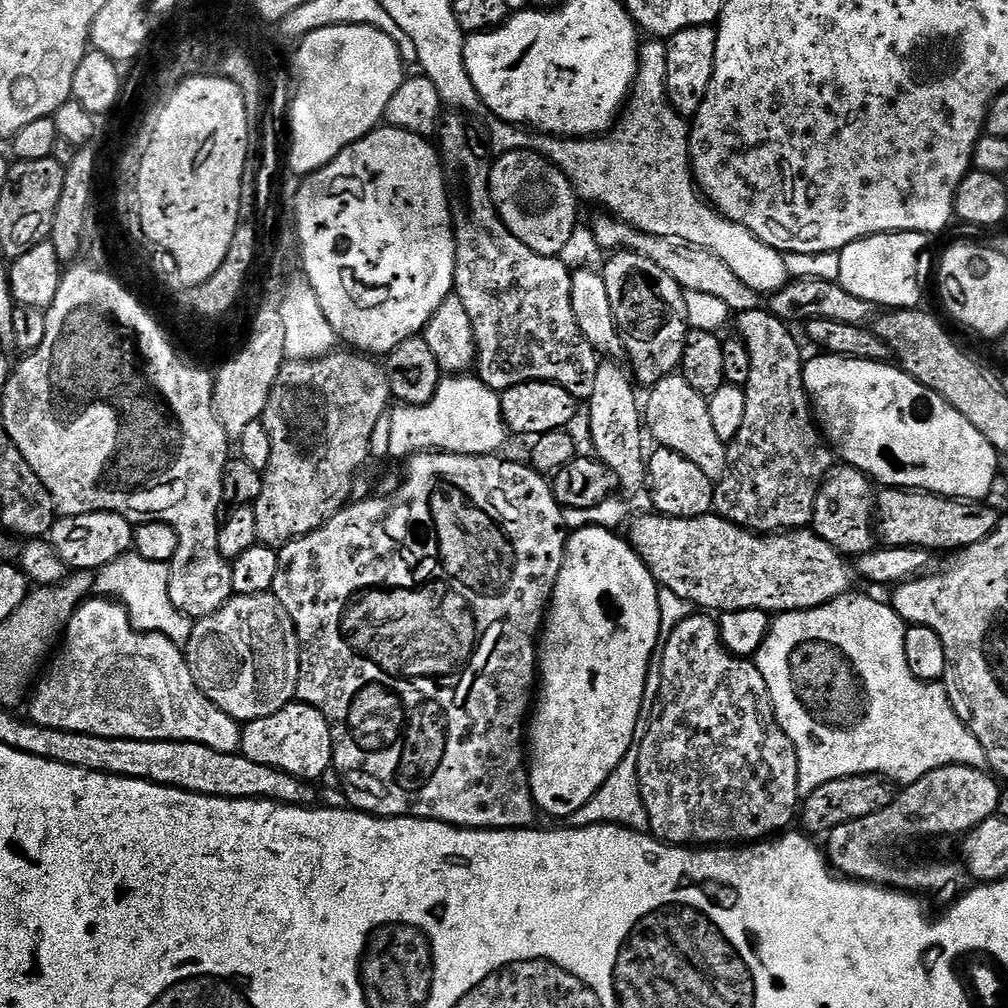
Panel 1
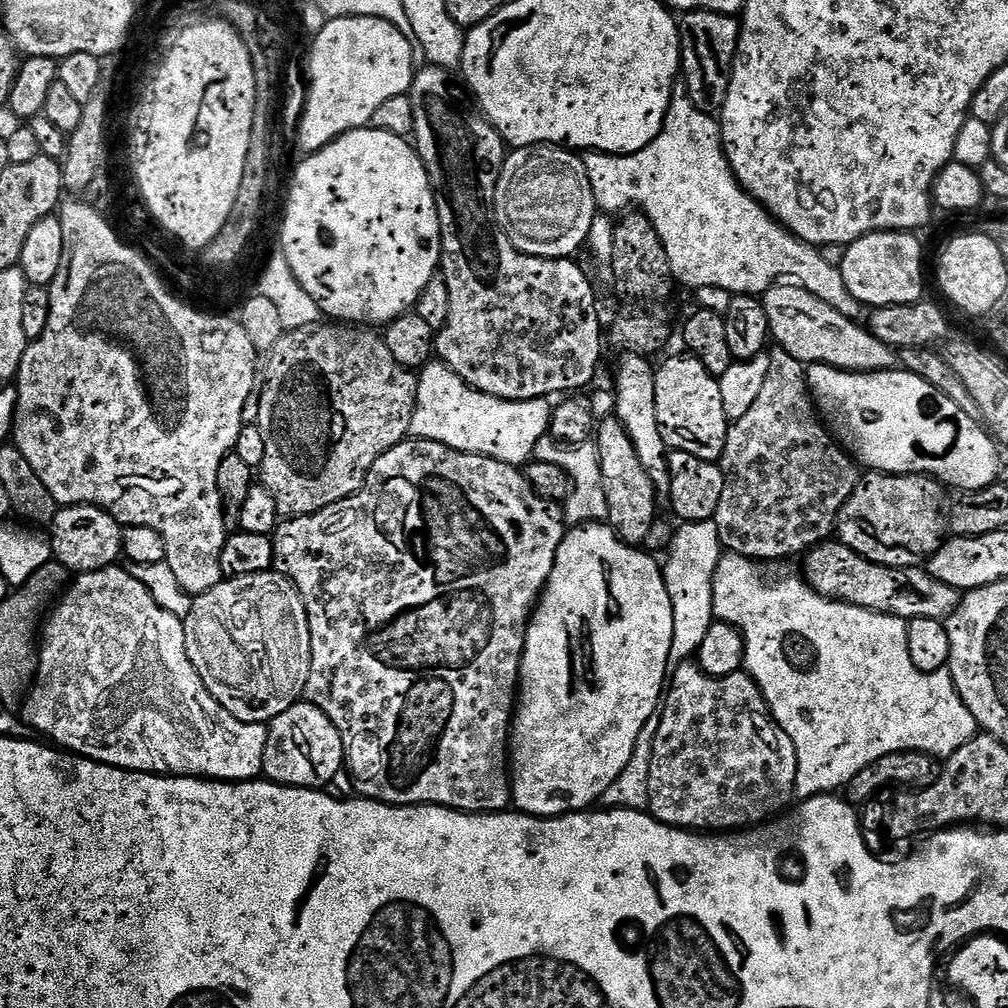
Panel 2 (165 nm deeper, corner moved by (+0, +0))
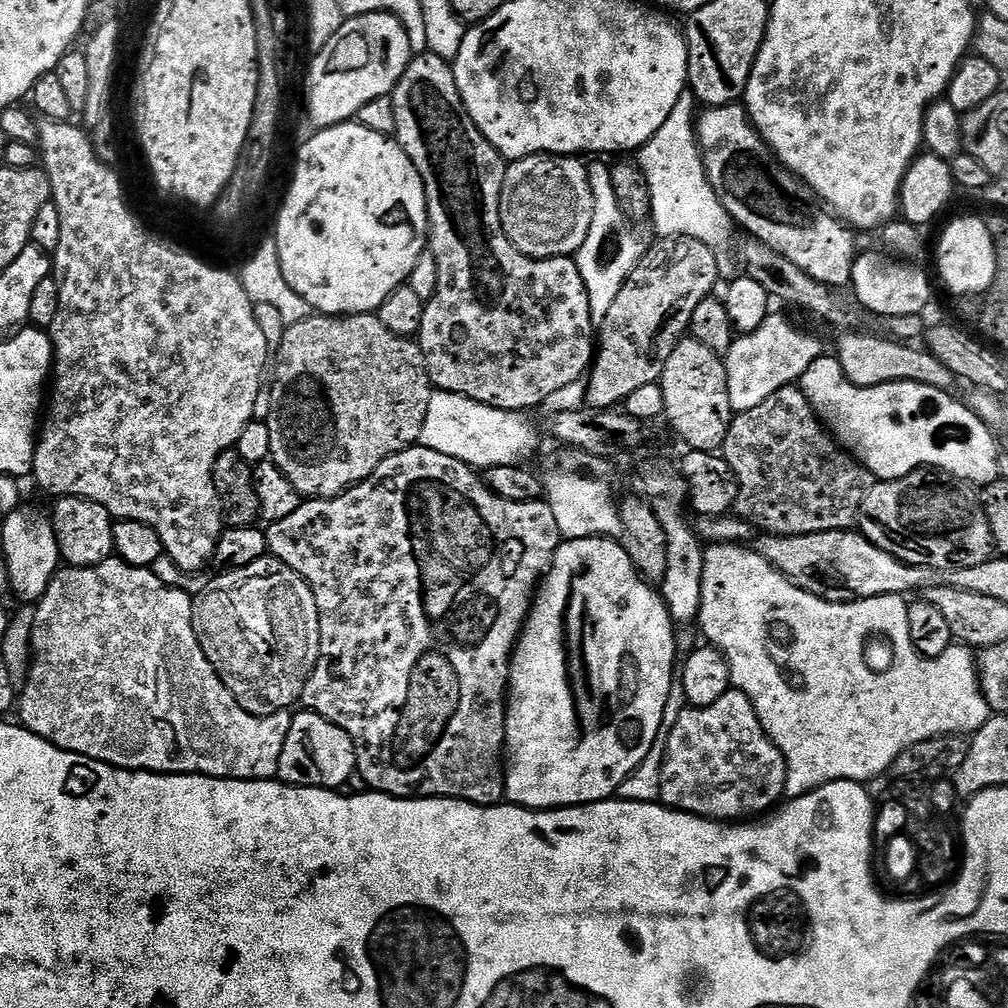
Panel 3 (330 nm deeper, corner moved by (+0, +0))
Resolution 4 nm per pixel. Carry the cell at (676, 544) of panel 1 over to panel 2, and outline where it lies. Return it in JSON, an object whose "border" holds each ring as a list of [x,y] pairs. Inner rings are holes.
{"border":[[[825,542],[811,549],[803,560],[803,579],[819,596],[907,621],[918,618],[947,621],[962,599],[957,589],[938,582],[923,567],[891,568],[875,564],[839,542]]]}

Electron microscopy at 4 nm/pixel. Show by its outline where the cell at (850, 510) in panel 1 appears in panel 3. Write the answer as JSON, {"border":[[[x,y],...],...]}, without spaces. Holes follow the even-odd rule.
{"border":[[[917,468],[909,476],[873,483],[866,494],[866,502],[860,507],[858,528],[864,537],[874,542],[874,546],[886,550],[886,554],[894,554],[894,558],[902,562],[913,564],[915,568],[935,568],[945,573],[954,568],[982,566],[994,556],[992,531],[981,493],[967,480],[931,468]]]}

